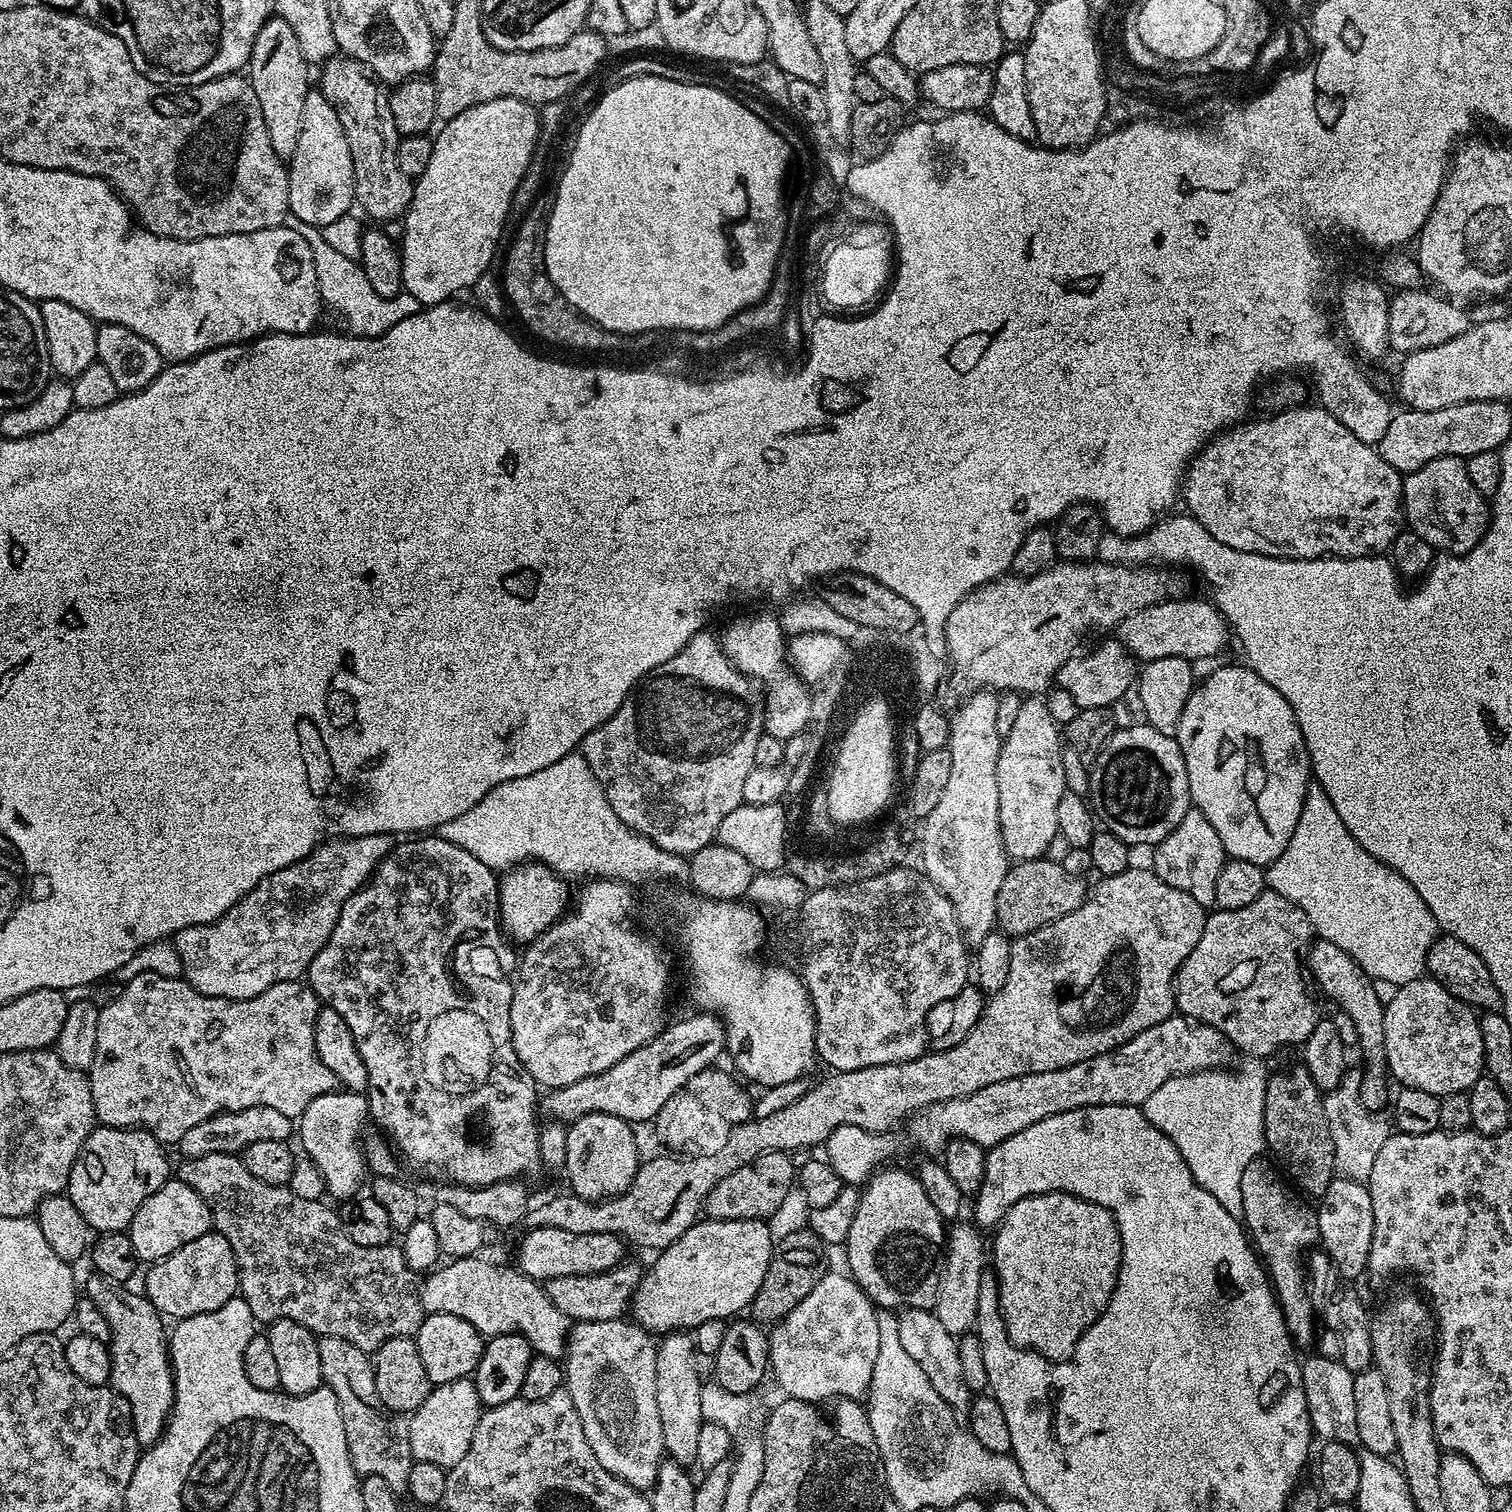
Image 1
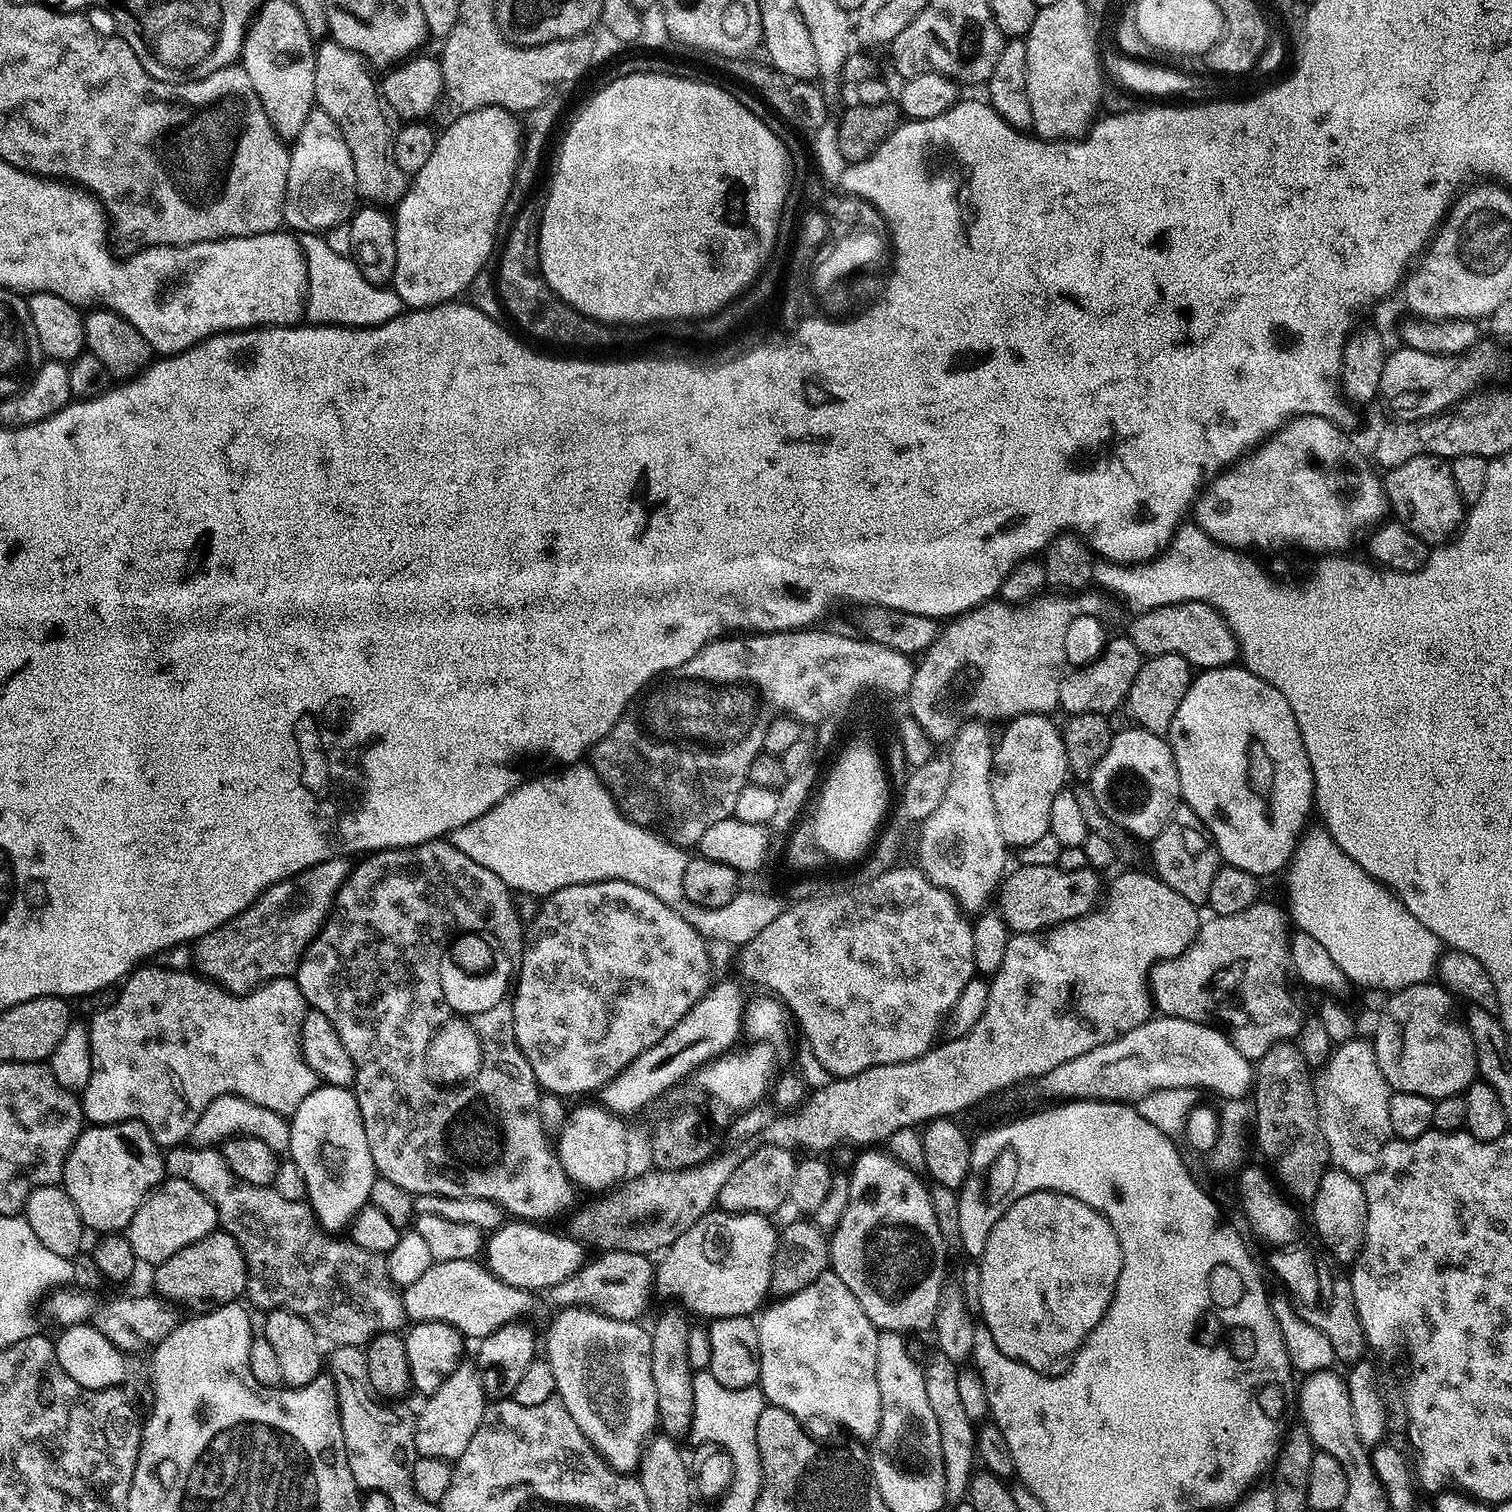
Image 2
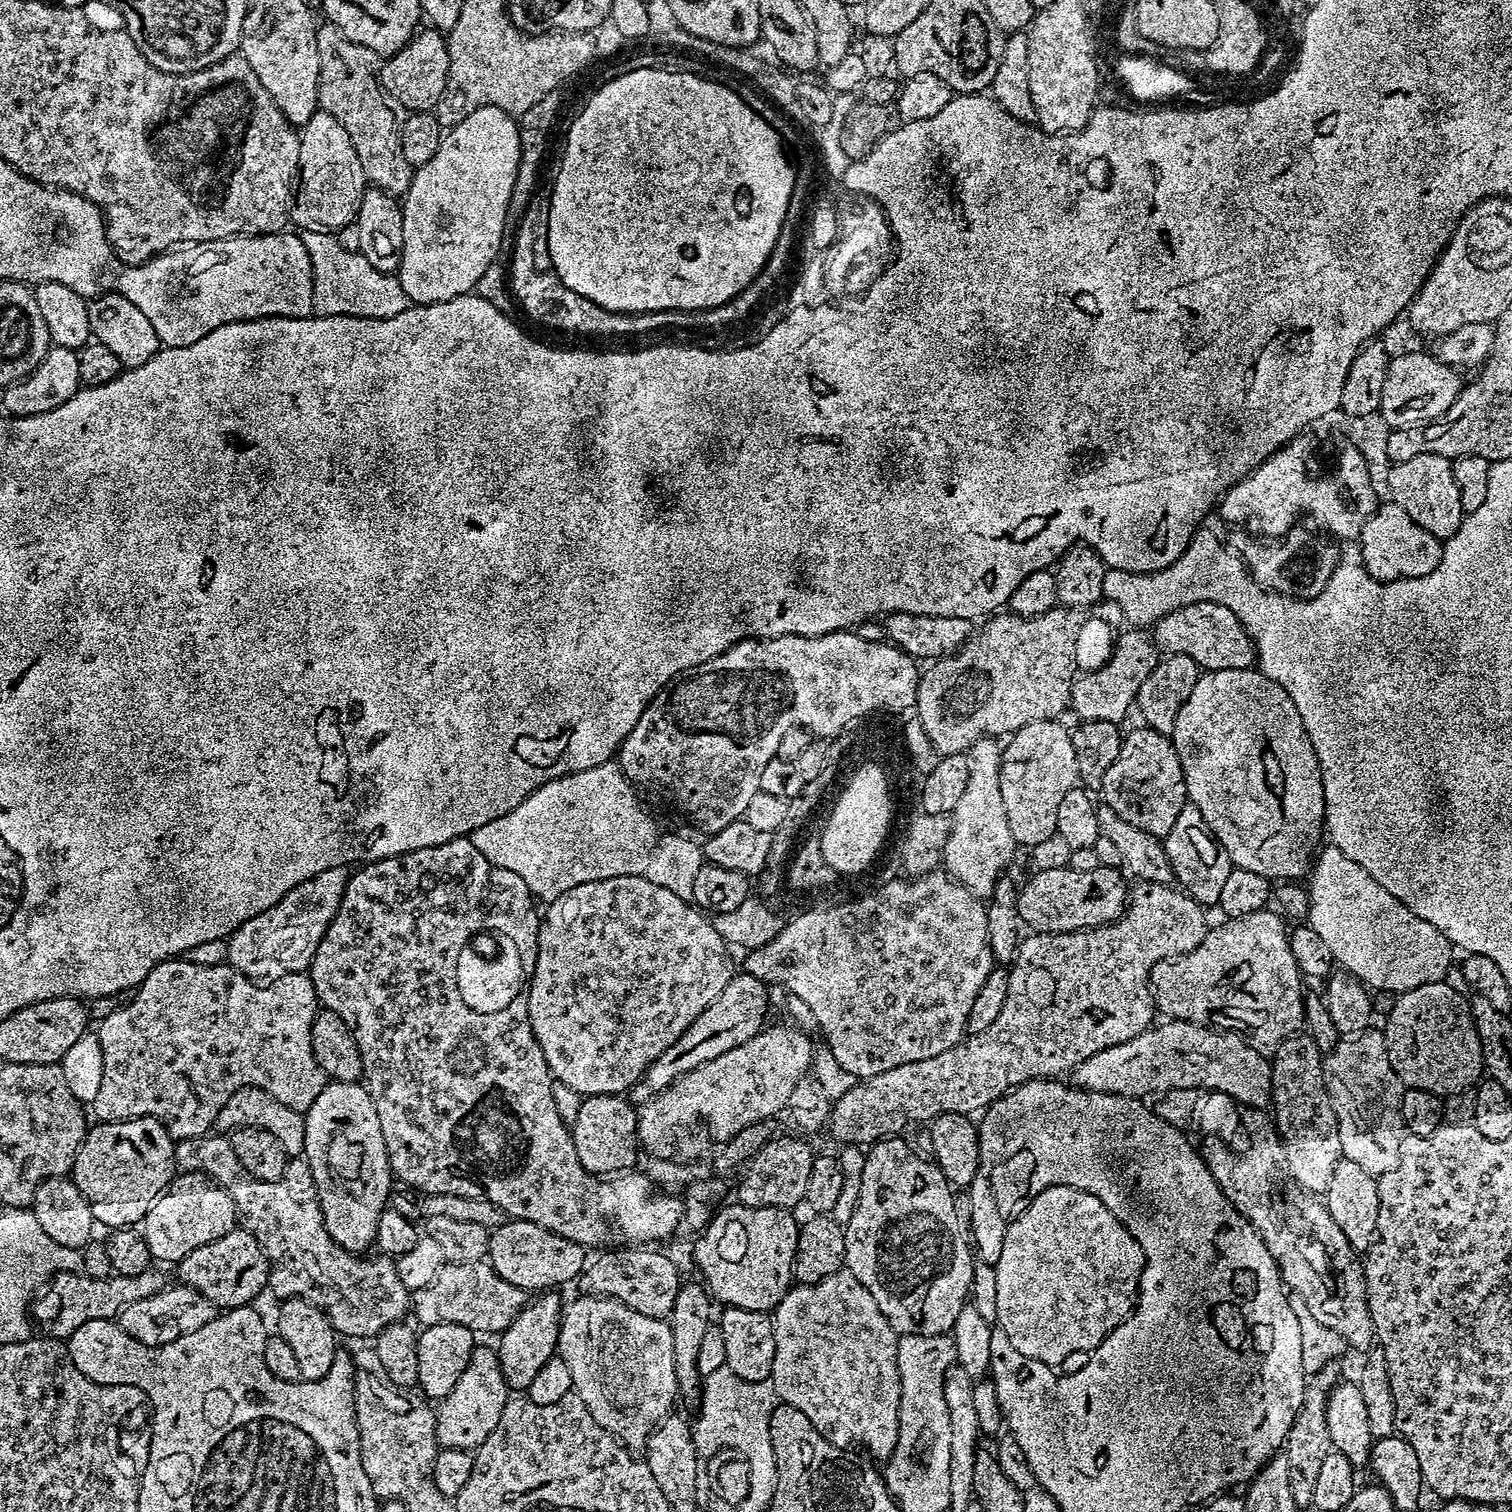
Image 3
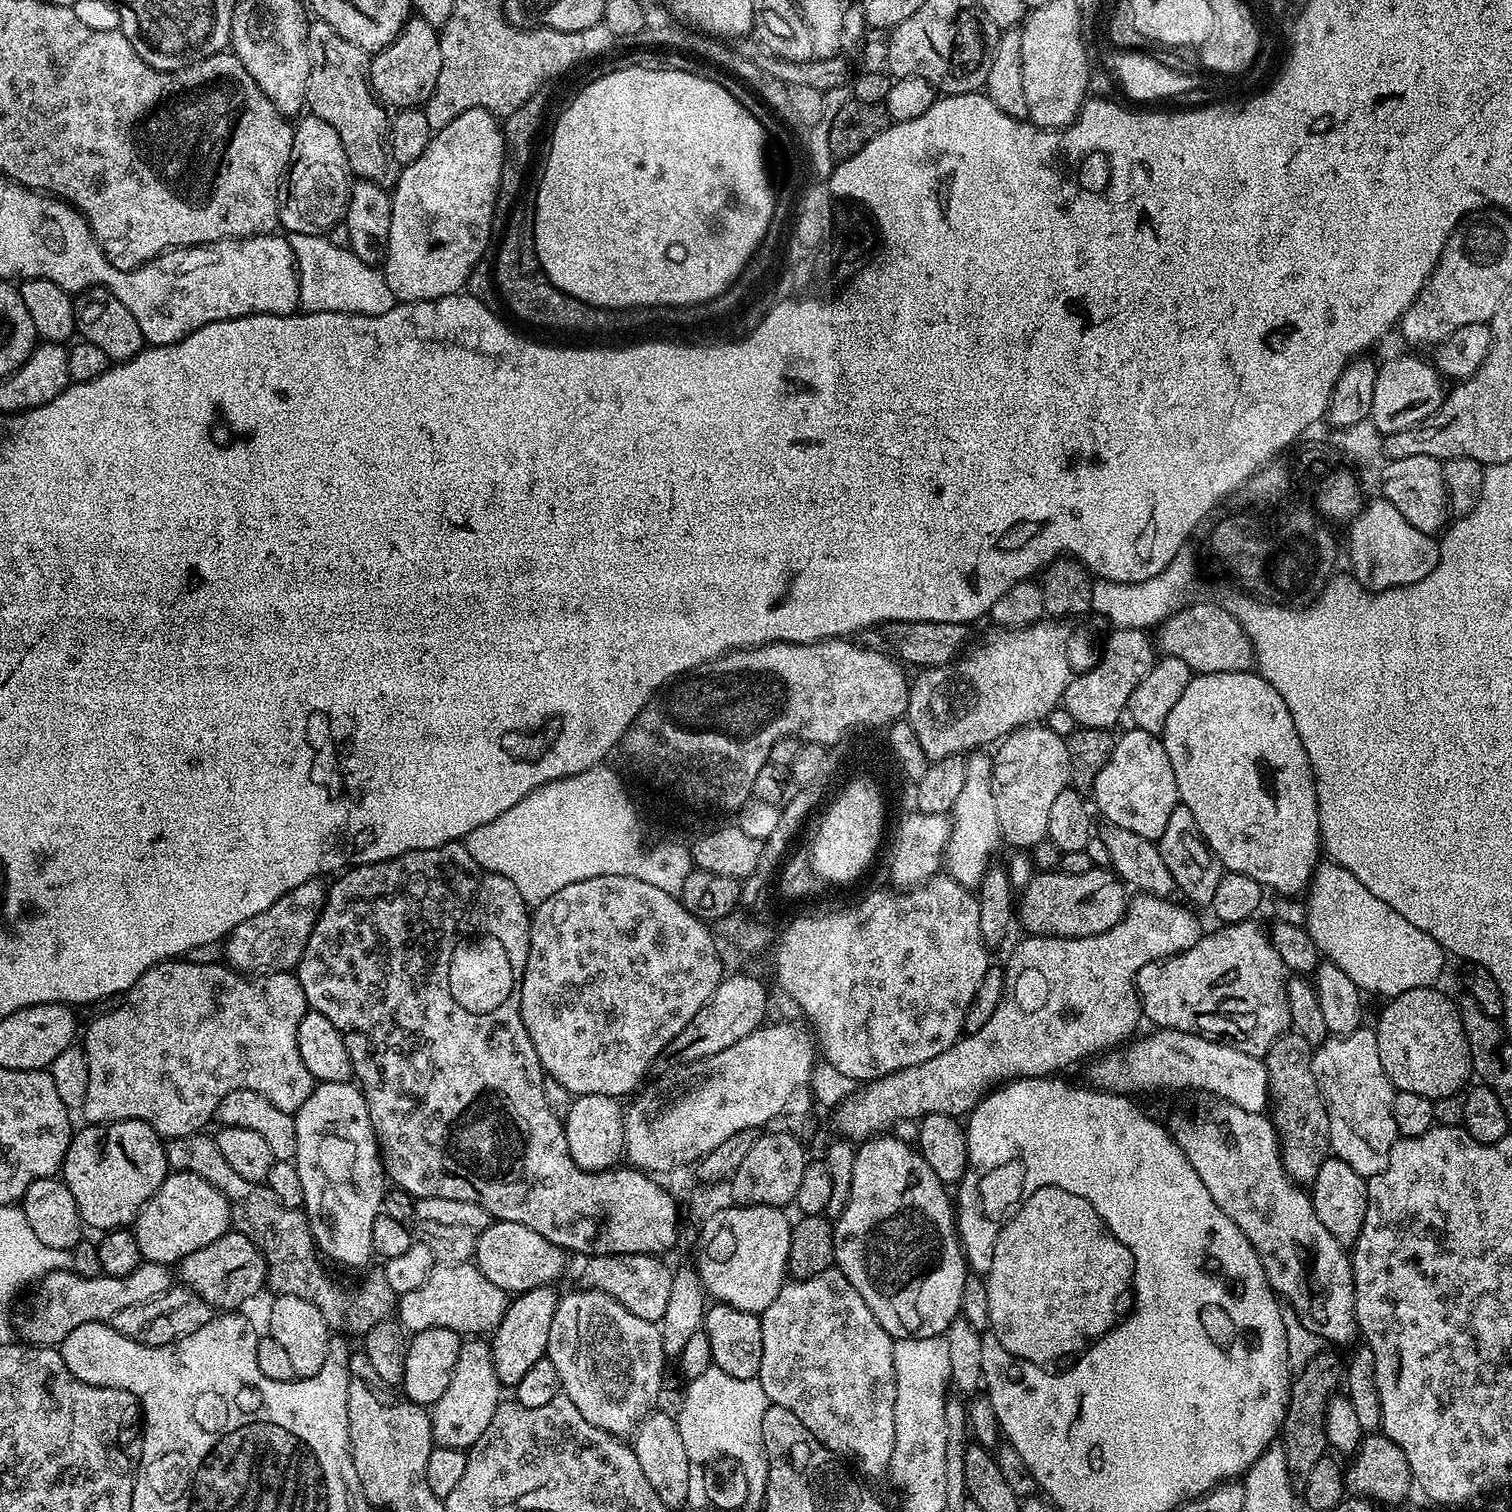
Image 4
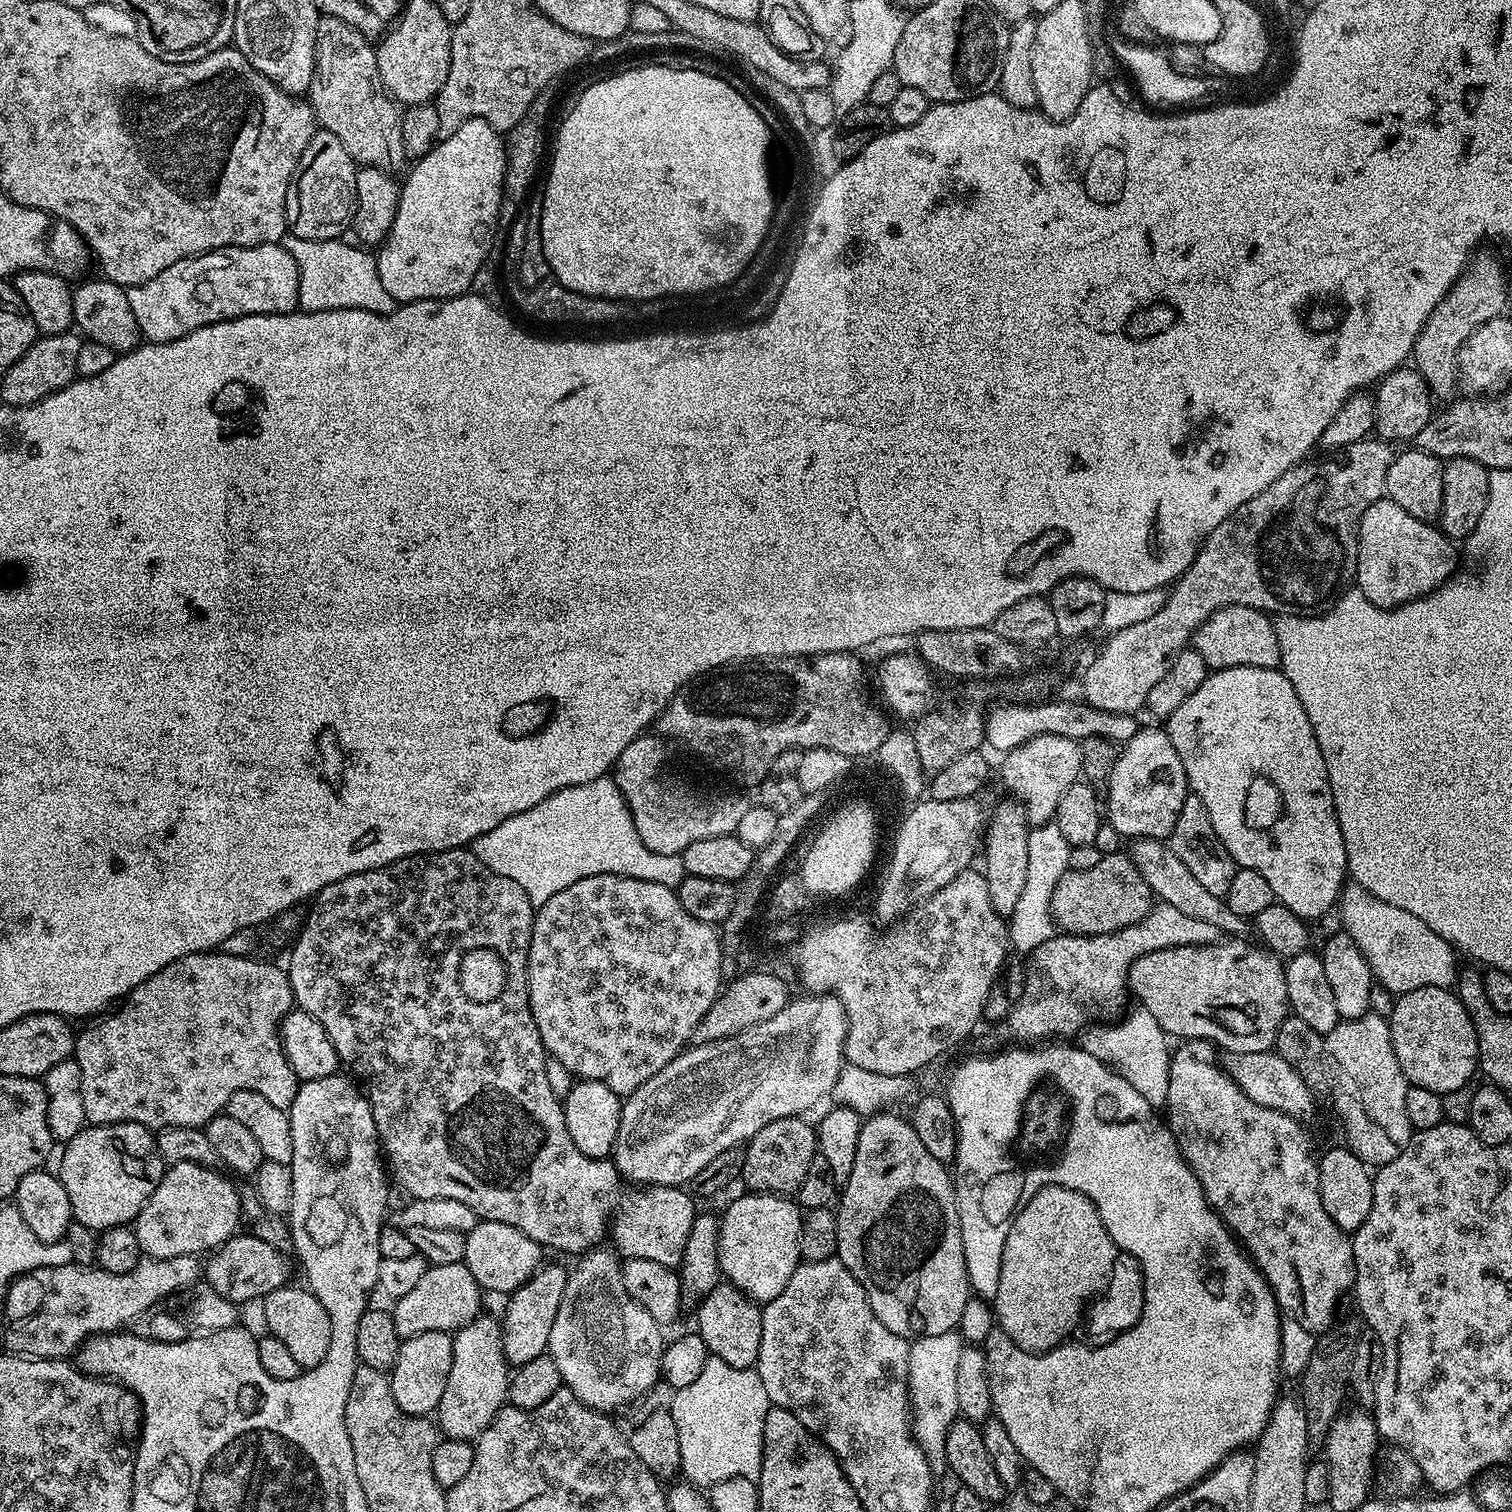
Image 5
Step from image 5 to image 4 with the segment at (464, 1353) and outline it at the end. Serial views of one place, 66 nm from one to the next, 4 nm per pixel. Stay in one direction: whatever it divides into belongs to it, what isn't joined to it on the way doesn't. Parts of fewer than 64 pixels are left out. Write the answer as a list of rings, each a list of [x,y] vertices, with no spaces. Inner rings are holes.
[[[484,1338],[465,1339],[460,1345],[458,1362],[454,1366],[450,1386],[446,1386],[446,1394],[442,1394],[442,1398],[438,1398],[438,1402],[431,1405],[430,1408],[433,1441],[442,1448],[462,1448],[465,1450],[471,1448],[474,1442],[478,1442],[478,1438],[482,1438],[482,1430],[486,1430],[486,1426],[490,1426],[490,1418],[494,1418],[494,1410],[502,1403],[500,1388],[502,1388],[502,1382],[494,1370],[489,1341]]]

